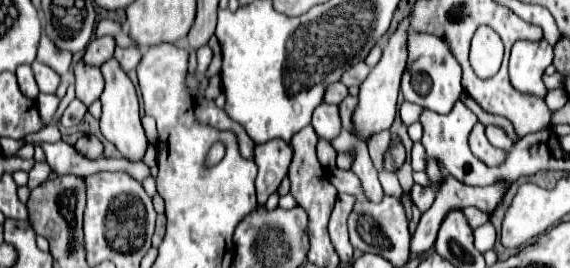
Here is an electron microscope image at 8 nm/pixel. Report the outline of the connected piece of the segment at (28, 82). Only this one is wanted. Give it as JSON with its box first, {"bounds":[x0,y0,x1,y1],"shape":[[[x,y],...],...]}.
{"bounds":[16,64,38,98],"shape":[[[22,64],[22,66],[18,66],[16,76],[18,76],[18,86],[20,86],[20,90],[22,90],[26,96],[36,98],[36,96],[38,96],[38,84],[36,84],[36,80],[34,80],[32,68],[30,68],[28,64]]]}

